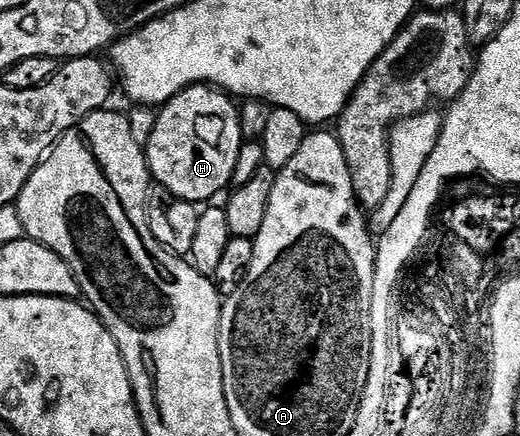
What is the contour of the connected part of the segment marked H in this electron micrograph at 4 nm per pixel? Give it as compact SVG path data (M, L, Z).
M195 84L176 94L158 109L157 126L153 126L153 138L149 138L145 146L147 169L151 171L154 183L165 186L165 190L177 194L177 198L189 200L199 206L204 202L214 201L211 199L223 187L226 189L230 185L233 166L237 166L237 154L244 142L236 101L228 93L212 85Z

